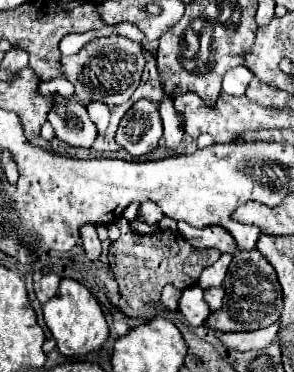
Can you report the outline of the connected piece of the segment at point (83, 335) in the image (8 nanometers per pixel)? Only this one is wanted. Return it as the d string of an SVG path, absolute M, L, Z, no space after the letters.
M72 278L60 280L58 296L54 296L54 300L42 304L42 312L44 312L44 322L54 336L58 350L64 356L80 356L80 354L98 350L104 344L104 340L108 338L108 324L106 324L106 318L104 318L104 312L100 308L98 300L90 294L90 290L86 286L82 286L80 282L76 282Z

